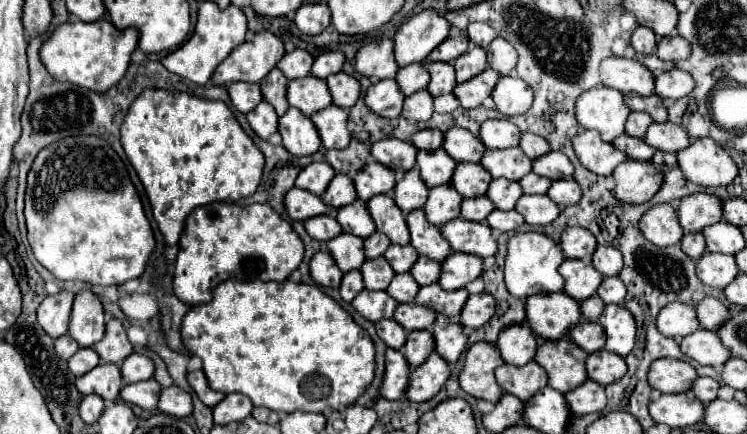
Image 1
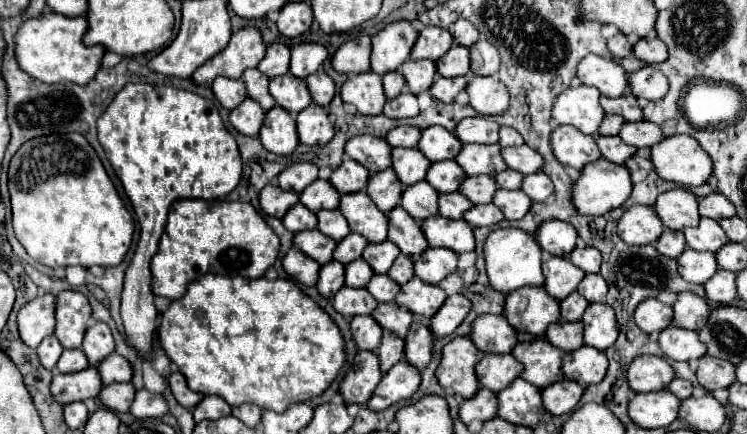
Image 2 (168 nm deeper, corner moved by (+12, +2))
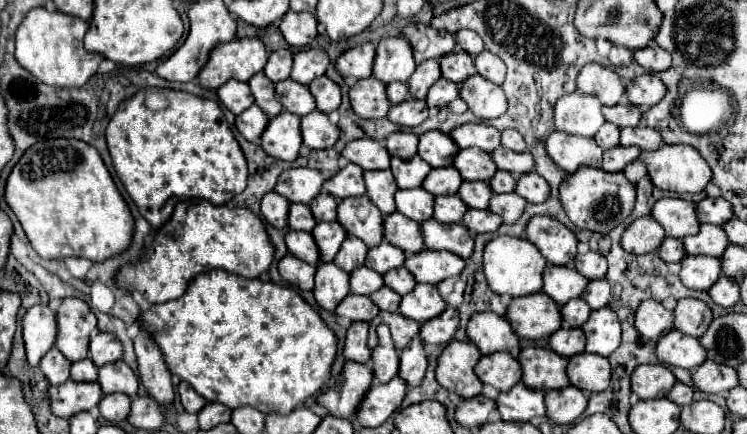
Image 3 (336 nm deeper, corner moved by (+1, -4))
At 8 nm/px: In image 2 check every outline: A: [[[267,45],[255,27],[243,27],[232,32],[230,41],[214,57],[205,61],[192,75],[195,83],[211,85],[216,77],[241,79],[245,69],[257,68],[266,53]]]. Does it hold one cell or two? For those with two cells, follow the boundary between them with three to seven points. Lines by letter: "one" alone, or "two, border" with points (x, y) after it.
A: one

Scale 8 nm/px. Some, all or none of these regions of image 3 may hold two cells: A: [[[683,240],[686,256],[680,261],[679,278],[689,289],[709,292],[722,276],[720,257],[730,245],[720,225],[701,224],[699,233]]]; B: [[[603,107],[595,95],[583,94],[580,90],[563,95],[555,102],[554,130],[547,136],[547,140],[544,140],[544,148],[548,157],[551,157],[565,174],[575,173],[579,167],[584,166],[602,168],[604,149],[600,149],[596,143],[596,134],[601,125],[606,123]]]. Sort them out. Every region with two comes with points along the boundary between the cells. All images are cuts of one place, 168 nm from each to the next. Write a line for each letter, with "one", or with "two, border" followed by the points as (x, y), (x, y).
A: two, border (686, 255), (707, 255), (719, 258)
B: two, border (554, 130), (575, 134), (595, 138)

